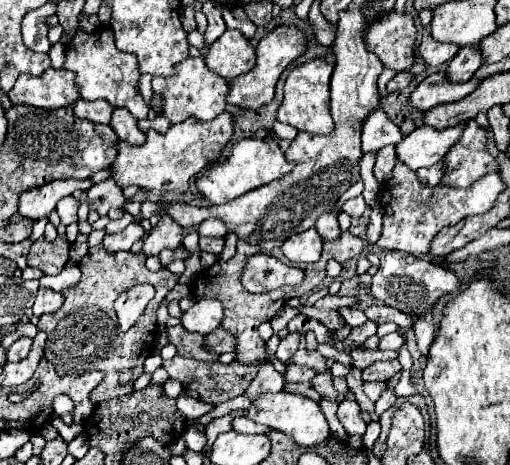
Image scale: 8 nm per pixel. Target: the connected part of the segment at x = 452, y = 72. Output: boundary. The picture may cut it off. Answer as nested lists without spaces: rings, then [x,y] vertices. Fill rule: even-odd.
[[[477,45],[473,47],[461,47],[461,51],[457,53],[457,57],[447,65],[447,77],[449,81],[469,81],[475,71],[483,65],[481,61],[481,49],[477,49]]]

